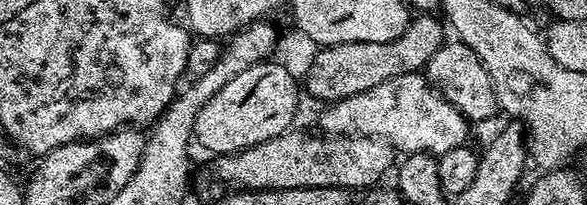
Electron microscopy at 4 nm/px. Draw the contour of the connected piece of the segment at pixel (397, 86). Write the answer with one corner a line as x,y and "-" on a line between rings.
421,73
396,76
368,92
360,92
359,96
364,96
364,98
370,96
368,104
364,104
366,108
360,108
360,110
380,110
380,114
374,116
374,118
378,118
380,126
378,128
368,126
368,135
387,139
391,144
391,151
398,152
399,150
402,156
414,154
433,154
437,156
461,146
467,141
465,139
466,126
468,127
467,119
463,118
462,114
437,91
431,89

